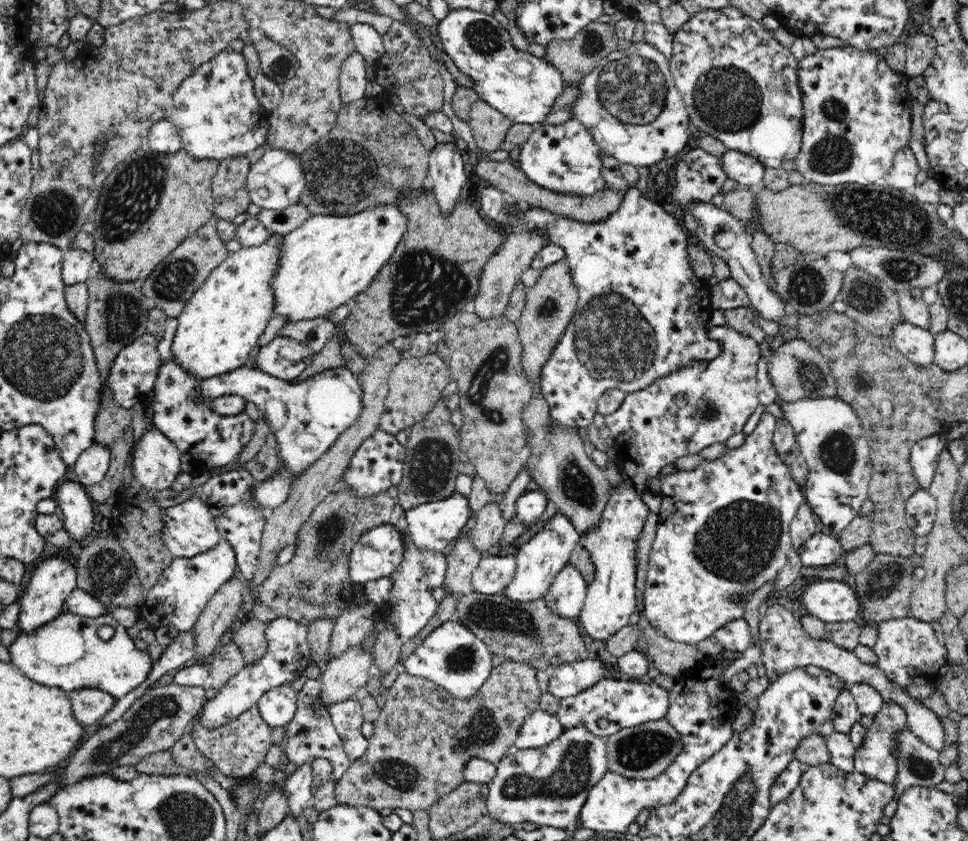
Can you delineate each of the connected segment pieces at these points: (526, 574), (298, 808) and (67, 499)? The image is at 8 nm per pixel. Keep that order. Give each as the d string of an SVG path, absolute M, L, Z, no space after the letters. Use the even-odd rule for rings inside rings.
M549 513L544 528L517 548L515 554L517 567L511 584L502 592L503 596L517 602L543 599L548 594L548 588L552 585L556 574L569 563L570 555L580 538L581 534L576 531L576 527L566 515Z
M306 762L290 774L285 780L283 794L287 798L287 814L292 818L302 816L302 812L312 805L313 772L311 762Z
M62 481L56 490L55 501L64 514L63 528L72 540L81 542L94 526L95 503L90 501L85 485L78 481Z

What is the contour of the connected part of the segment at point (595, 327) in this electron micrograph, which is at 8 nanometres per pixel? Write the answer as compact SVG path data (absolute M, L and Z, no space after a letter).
M636 187L626 190L626 195L624 196L622 204L616 209L616 212L610 214L610 216L604 220L581 223L574 219L556 216L545 209L540 210L538 207L528 207L525 211L522 211L522 209L514 210L514 212L507 217L506 222L508 222L512 228L516 225L525 223L526 230L530 230L530 232L542 231L544 237L548 239L548 245L554 244L559 248L564 248L564 260L570 267L572 280L579 294L574 316L572 316L572 320L570 320L566 332L561 336L560 342L558 342L556 348L552 350L552 354L548 356L548 362L544 364L542 372L540 372L540 375L542 375L542 382L540 383L542 383L543 394L545 400L548 402L548 407L550 407L550 415L552 415L552 420L548 422L550 429L554 427L568 427L568 429L572 431L580 427L586 428L589 424L592 424L594 414L597 413L597 401L608 389L617 388L623 390L626 394L638 392L654 383L656 379L668 376L672 371L678 370L680 367L692 361L712 360L720 356L722 345L720 345L720 342L708 338L708 328L706 328L708 320L710 320L710 316L712 316L712 312L714 312L710 300L711 287L706 283L706 279L698 279L690 266L691 263L687 249L694 239L693 237L688 237L686 232L682 230L681 222L668 213L662 206L654 203L649 197L643 196L642 192Z

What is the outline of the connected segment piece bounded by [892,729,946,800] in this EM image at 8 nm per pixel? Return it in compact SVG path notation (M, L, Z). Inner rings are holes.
M909 729L902 730L894 738L897 775L893 782L894 799L914 786L924 787L940 784L945 769L938 759L939 752L923 744Z

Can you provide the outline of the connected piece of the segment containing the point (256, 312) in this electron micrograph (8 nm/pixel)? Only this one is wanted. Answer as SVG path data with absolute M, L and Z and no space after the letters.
M270 232L262 244L250 248L242 247L238 252L230 253L222 264L211 270L209 277L191 296L180 316L177 316L178 326L172 342L172 356L198 379L223 375L249 364L252 347L258 345L258 338L274 315L276 299L270 282L274 280L281 262L280 240L282 235Z

